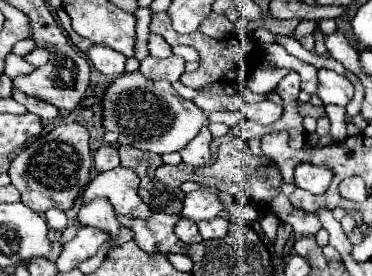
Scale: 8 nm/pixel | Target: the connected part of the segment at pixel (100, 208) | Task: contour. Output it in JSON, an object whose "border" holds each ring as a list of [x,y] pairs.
{"border":[[[94,198],[92,202],[84,204],[78,212],[78,220],[82,224],[88,224],[88,226],[96,226],[104,232],[110,234],[110,240],[108,244],[114,246],[116,238],[118,238],[118,218],[116,218],[116,212],[112,210],[112,204],[106,200],[106,198]]]}

